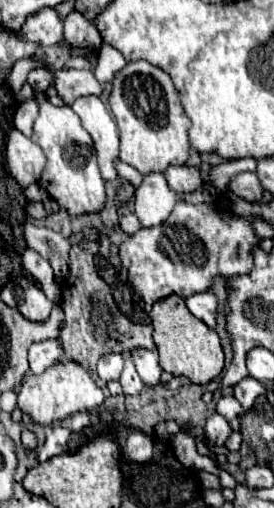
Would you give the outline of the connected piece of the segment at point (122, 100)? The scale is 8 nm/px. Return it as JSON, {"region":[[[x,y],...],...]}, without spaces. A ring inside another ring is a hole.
{"region":[[[131,61],[127,67],[123,67],[115,75],[115,89],[109,97],[117,127],[119,127],[119,159],[131,167],[135,167],[141,173],[163,173],[169,165],[183,165],[189,157],[189,139],[187,131],[191,127],[189,117],[183,111],[183,105],[179,101],[179,93],[171,81],[171,77],[151,65],[149,61]]]}

